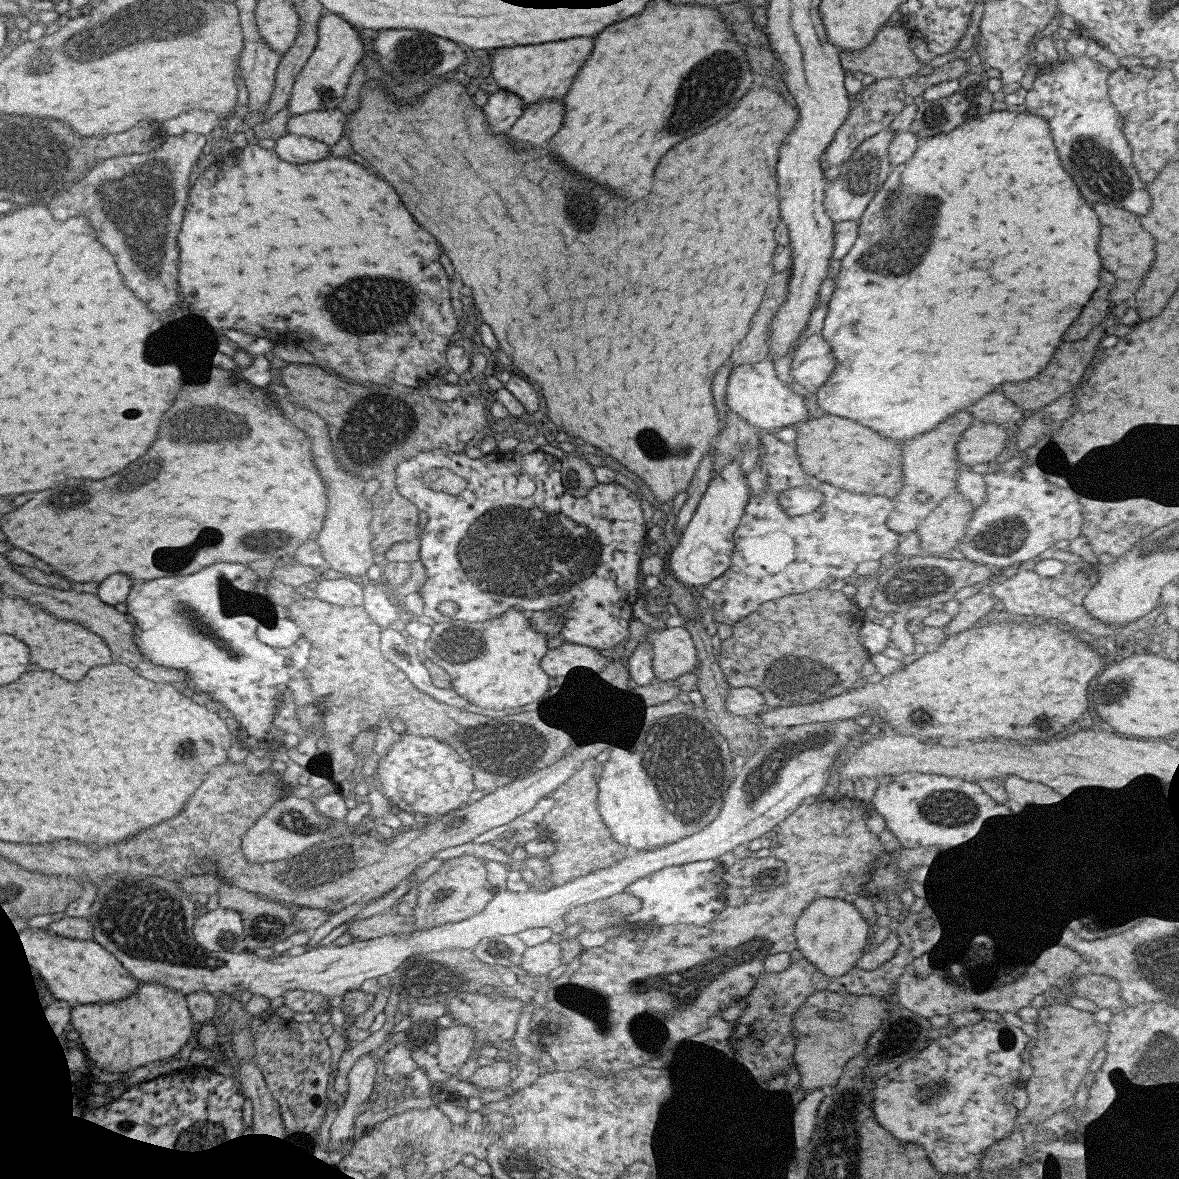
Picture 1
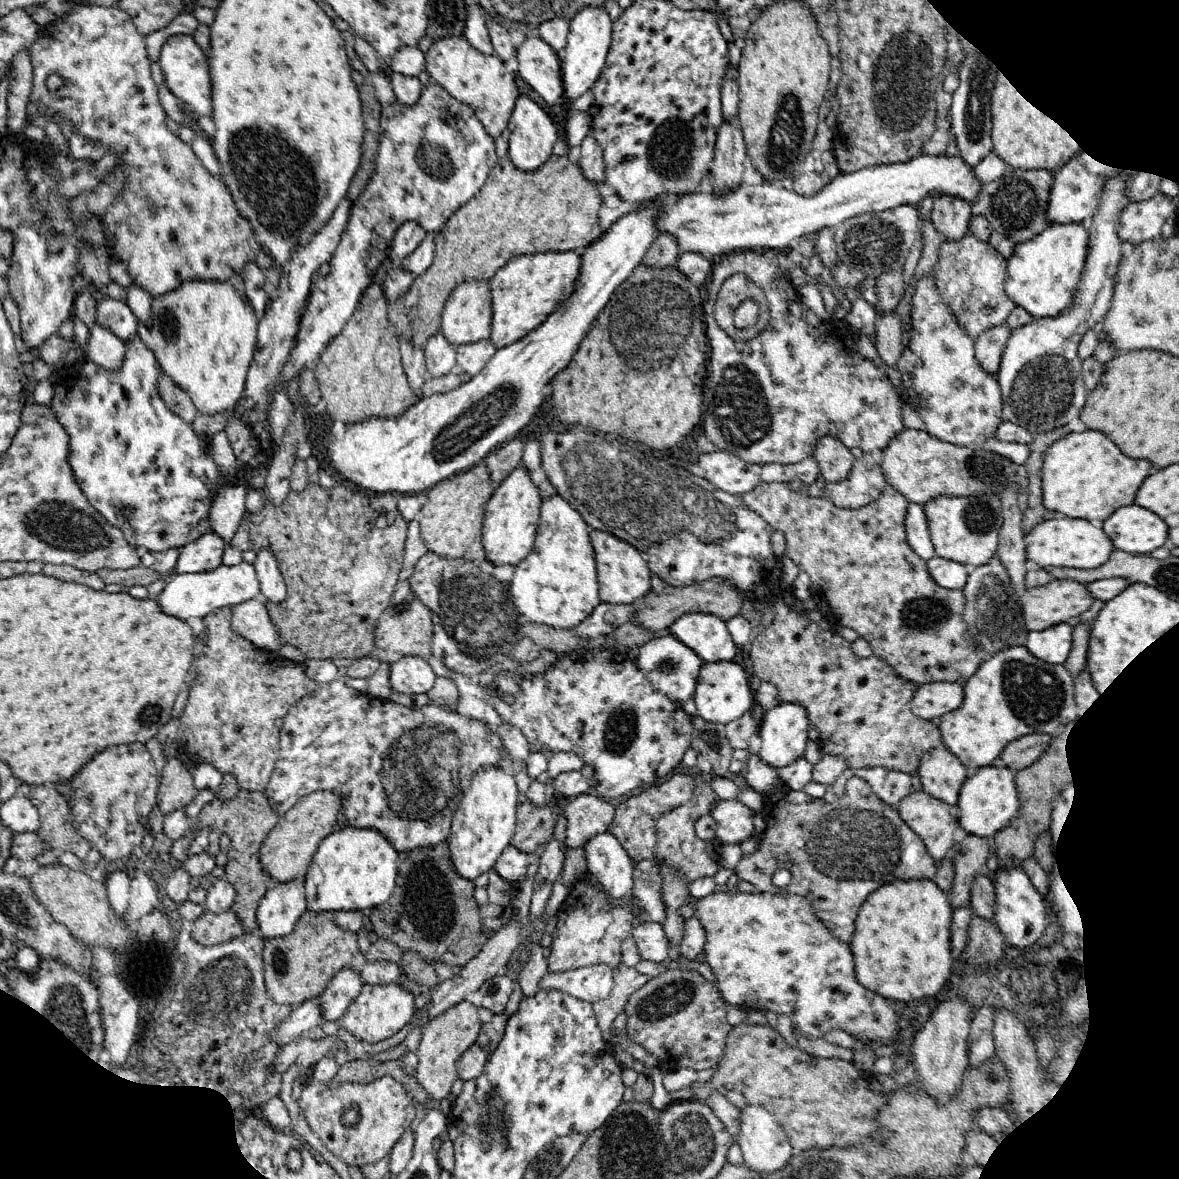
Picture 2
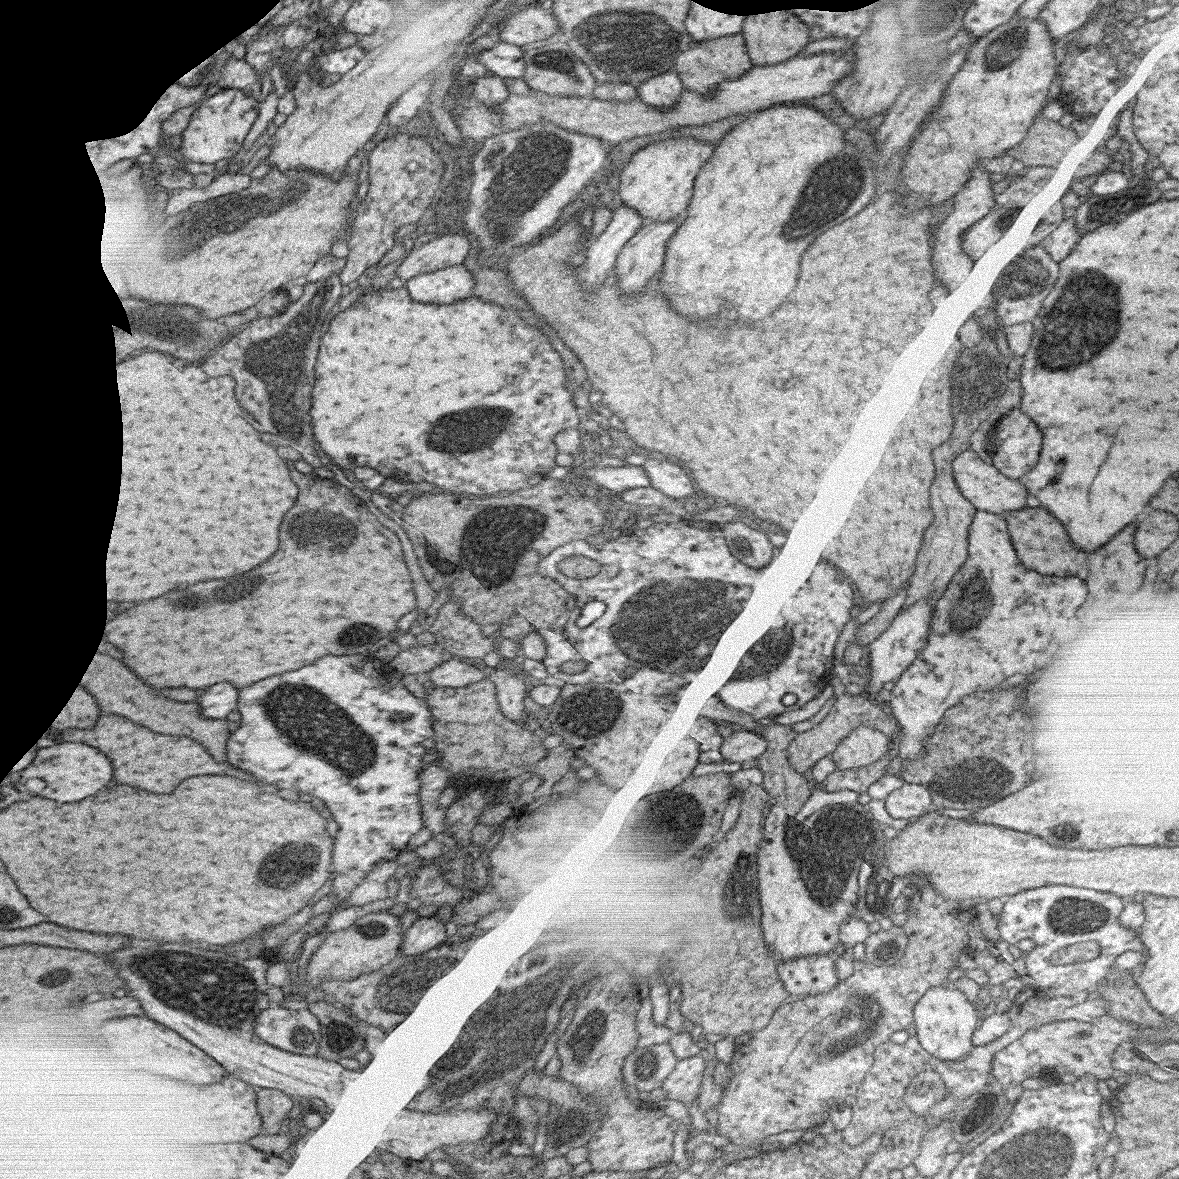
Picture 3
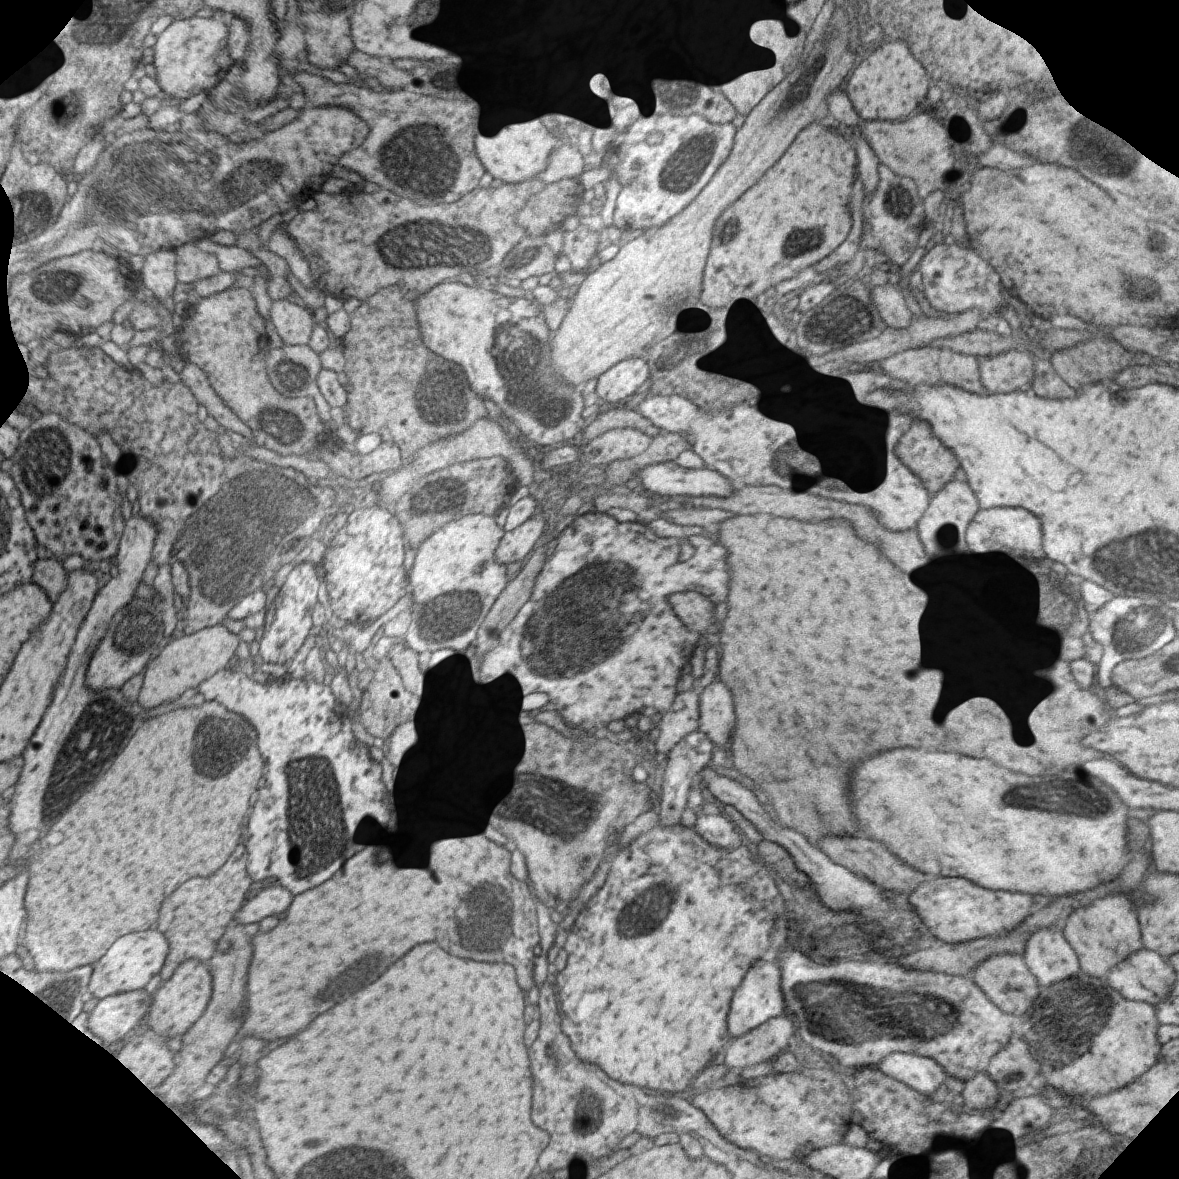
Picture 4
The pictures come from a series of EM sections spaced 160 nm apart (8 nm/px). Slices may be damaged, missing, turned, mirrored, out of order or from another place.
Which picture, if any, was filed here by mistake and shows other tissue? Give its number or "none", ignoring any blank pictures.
2

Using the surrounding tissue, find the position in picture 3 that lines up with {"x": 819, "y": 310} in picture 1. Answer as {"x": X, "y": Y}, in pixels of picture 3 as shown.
{"x": 1014, "y": 398}

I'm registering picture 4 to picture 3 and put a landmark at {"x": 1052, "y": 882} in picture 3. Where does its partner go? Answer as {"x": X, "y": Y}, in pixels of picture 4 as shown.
{"x": 697, "y": 204}

